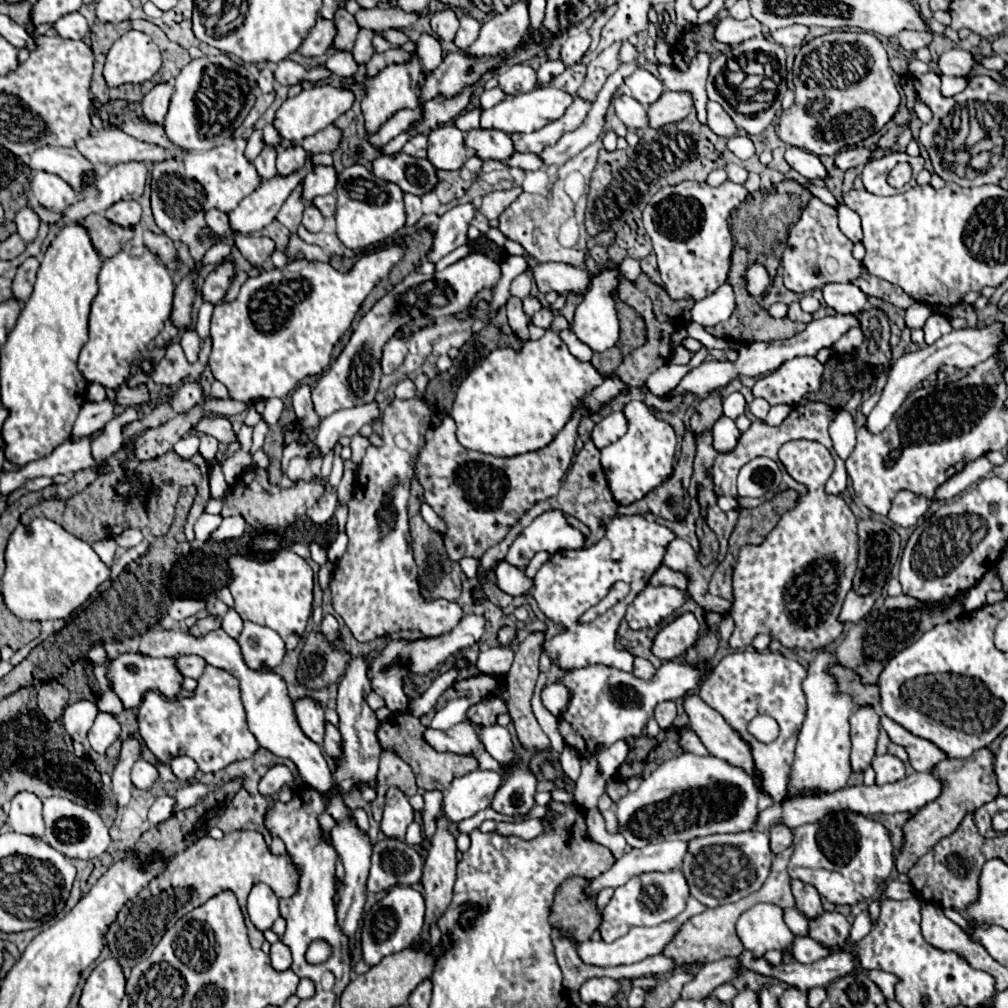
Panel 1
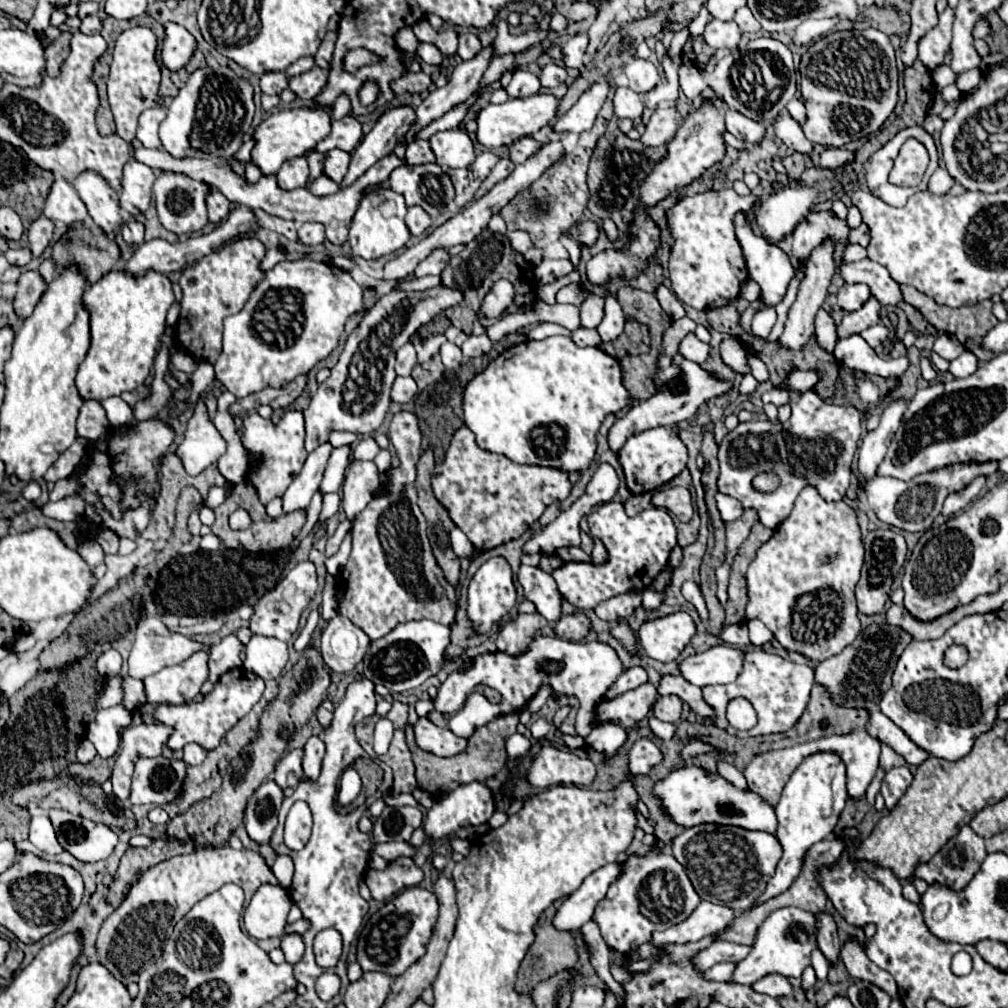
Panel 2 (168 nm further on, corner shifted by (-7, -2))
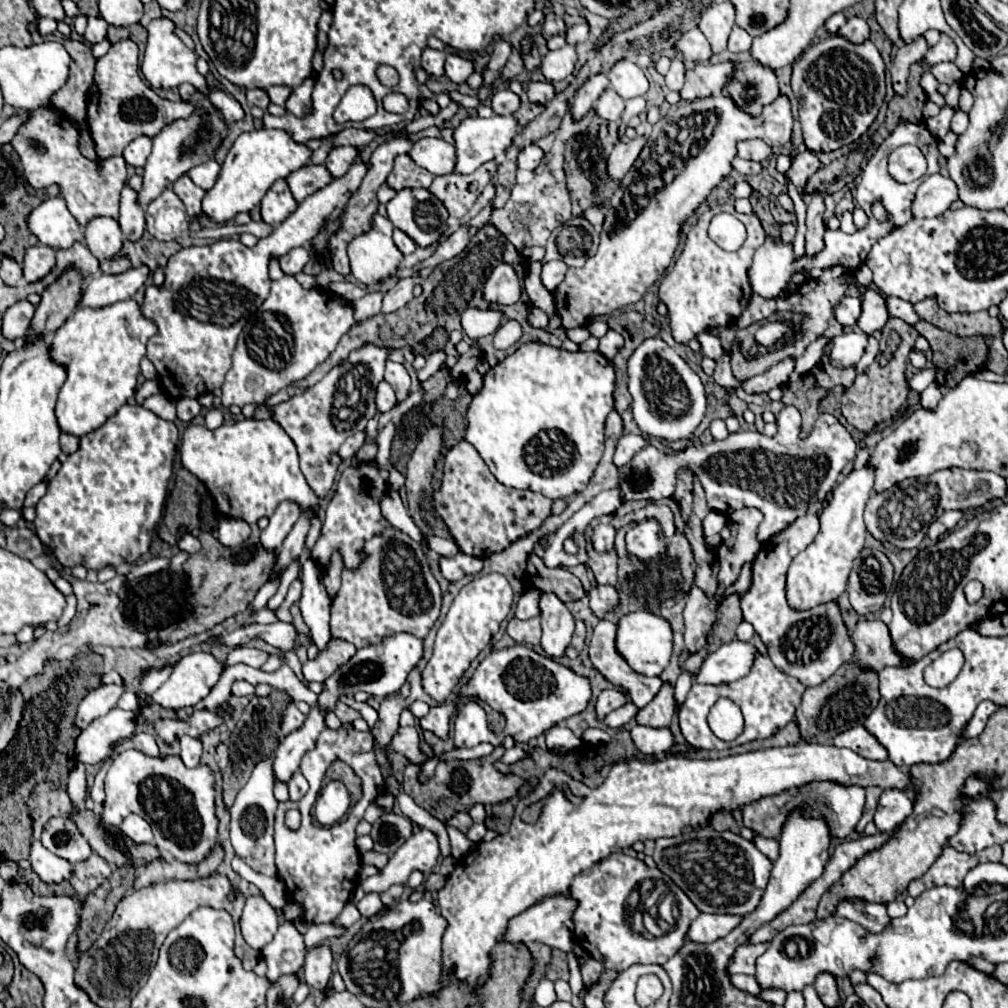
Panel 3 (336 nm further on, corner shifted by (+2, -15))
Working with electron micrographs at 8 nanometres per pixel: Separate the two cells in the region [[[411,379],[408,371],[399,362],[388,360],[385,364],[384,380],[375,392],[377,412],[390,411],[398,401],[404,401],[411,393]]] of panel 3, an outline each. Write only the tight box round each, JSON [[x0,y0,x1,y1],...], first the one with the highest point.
[[384,360,411,402],[375,380,397,414]]

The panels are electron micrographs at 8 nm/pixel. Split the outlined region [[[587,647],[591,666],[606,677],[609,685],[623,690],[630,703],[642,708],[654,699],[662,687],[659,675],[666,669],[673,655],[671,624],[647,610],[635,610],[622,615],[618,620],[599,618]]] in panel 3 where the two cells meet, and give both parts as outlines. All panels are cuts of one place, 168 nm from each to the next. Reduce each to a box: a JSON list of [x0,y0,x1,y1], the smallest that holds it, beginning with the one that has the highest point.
[[615,610,673,676],[587,618,663,708]]

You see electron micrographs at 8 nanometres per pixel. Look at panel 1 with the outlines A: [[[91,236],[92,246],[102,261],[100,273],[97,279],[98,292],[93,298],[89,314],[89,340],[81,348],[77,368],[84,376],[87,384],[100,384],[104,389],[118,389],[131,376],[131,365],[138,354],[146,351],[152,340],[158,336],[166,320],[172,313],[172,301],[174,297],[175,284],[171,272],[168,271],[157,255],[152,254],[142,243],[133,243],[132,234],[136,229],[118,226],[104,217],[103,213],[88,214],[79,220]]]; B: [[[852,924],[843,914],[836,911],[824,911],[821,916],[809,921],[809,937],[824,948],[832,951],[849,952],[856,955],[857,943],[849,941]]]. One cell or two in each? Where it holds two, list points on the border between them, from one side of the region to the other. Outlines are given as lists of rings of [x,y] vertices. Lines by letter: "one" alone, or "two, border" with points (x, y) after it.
A: two, border (132, 243), (110, 257), (103, 259)
B: one

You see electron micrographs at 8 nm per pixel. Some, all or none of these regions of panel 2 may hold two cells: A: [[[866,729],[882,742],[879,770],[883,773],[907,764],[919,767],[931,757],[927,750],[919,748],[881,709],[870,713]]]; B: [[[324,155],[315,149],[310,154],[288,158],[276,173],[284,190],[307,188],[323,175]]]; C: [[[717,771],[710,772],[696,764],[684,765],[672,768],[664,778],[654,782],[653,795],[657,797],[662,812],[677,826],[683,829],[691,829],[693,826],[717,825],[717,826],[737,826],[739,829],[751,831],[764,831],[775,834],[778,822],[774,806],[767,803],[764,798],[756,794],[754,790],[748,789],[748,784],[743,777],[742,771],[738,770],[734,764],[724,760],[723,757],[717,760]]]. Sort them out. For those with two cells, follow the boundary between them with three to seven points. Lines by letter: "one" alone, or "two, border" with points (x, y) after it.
A: two, border (882, 743), (890, 745), (907, 763)
B: two, border (306, 155), (305, 158), (308, 166), (307, 186)
C: two, border (716, 771), (736, 785), (747, 789)

